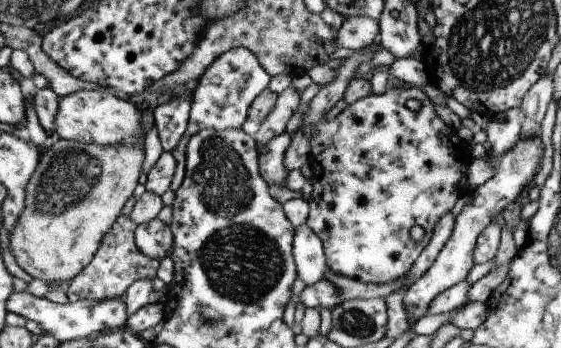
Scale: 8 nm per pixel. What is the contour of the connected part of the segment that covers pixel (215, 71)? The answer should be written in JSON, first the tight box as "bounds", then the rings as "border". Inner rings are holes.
{"bounds":[172,46,271,190],"border":[[[240,46],[221,55],[194,83],[194,103],[191,109],[191,121],[183,141],[172,152],[177,159],[177,168],[172,187],[176,190],[182,185],[186,175],[187,145],[204,128],[217,130],[242,128],[249,119],[249,109],[256,98],[270,85],[271,75],[262,67],[257,55],[247,47]]]}

